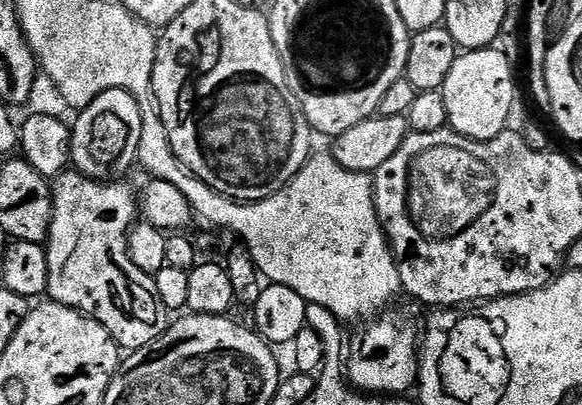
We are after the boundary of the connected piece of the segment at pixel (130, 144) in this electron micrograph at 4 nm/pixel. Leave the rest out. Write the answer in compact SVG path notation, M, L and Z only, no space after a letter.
M125 89L105 90L90 105L80 110L77 125L70 134L70 158L74 168L90 179L96 179L97 182L117 181L125 177L131 165L134 166L141 140L142 113L139 112L137 99Z

